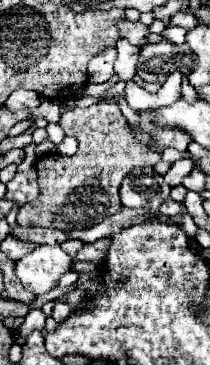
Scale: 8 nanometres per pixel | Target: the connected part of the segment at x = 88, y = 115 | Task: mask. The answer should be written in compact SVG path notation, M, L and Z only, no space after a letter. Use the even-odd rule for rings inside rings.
M102 100L88 108L74 108L62 114L60 126L68 136L80 142L74 156L42 156L36 162L40 196L18 210L20 226L42 226L58 230L76 230L94 226L122 208L118 188L124 176L134 168L152 168L160 154L136 142L116 100ZM96 180L104 192L96 192Z

